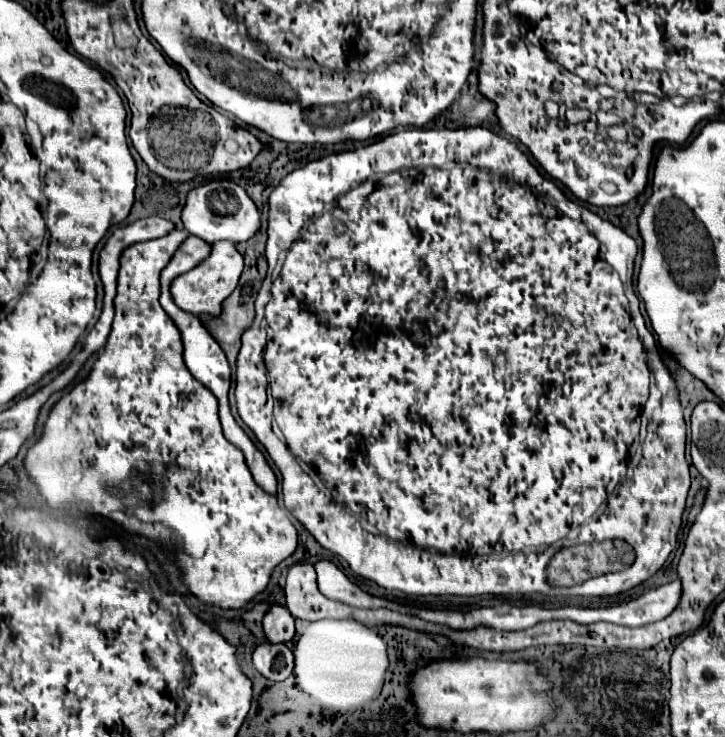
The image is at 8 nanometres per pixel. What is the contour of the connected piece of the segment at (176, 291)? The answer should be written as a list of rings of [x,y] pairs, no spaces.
[[[216,242],[212,244],[210,256],[204,258],[196,268],[180,274],[172,284],[170,284],[170,294],[172,300],[178,308],[190,312],[190,314],[210,314],[218,316],[222,302],[232,294],[232,290],[238,284],[238,278],[244,268],[244,258],[236,250],[232,242]]]

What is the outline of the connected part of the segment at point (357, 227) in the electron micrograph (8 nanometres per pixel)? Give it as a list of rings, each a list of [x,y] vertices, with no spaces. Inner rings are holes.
[[[478,126],[478,127],[465,127],[465,128],[458,128],[458,129],[452,129],[452,130],[450,130],[450,128],[408,128],[408,129],[404,129],[404,130],[402,130],[402,131],[400,131],[400,132],[392,132],[392,133],[390,133],[390,134],[388,134],[388,135],[386,135],[386,136],[384,136],[384,137],[382,137],[382,138],[380,138],[380,140],[378,140],[378,142],[372,142],[372,144],[368,144],[368,146],[362,146],[362,148],[356,148],[356,150],[346,150],[346,152],[338,152],[338,154],[330,154],[330,156],[324,156],[324,158],[318,158],[318,160],[312,160],[312,162],[308,162],[308,164],[306,164],[306,166],[302,166],[302,168],[298,168],[298,170],[294,170],[294,172],[290,172],[290,174],[288,174],[288,176],[284,176],[284,178],[282,178],[282,180],[280,180],[280,184],[278,184],[278,186],[276,186],[276,188],[274,188],[274,190],[272,190],[272,194],[270,194],[270,200],[268,200],[268,206],[270,206],[270,210],[268,210],[268,240],[266,240],[266,247],[265,247],[265,256],[266,256],[266,259],[267,259],[267,263],[268,263],[268,271],[267,271],[267,275],[266,275],[266,278],[265,278],[265,279],[264,279],[264,281],[263,281],[263,283],[262,283],[262,287],[261,287],[261,288],[260,288],[260,290],[259,290],[259,292],[258,292],[258,294],[259,294],[259,295],[258,295],[258,296],[257,296],[257,298],[256,298],[256,301],[255,301],[255,310],[256,310],[256,316],[255,316],[255,318],[254,318],[254,322],[252,322],[252,326],[250,326],[250,328],[248,328],[248,330],[246,330],[246,332],[244,332],[244,334],[242,334],[242,348],[240,348],[240,354],[238,354],[238,362],[236,362],[236,364],[238,364],[238,366],[236,366],[236,392],[234,392],[234,394],[236,394],[236,402],[238,402],[238,414],[240,414],[240,418],[242,418],[242,422],[244,422],[244,424],[246,424],[246,426],[248,426],[248,428],[250,428],[250,430],[252,430],[252,432],[254,432],[254,436],[256,436],[256,438],[258,438],[258,442],[260,442],[260,444],[262,444],[262,446],[264,446],[264,448],[266,448],[266,452],[268,452],[268,454],[270,454],[270,458],[272,458],[272,460],[274,460],[274,464],[276,464],[276,466],[278,466],[278,468],[280,468],[280,472],[282,472],[282,492],[283,492],[283,496],[284,496],[284,506],[285,506],[285,507],[286,507],[286,508],[288,508],[288,510],[290,510],[290,512],[292,512],[292,516],[294,516],[294,518],[296,518],[296,520],[298,520],[298,522],[300,522],[300,524],[302,524],[302,526],[304,526],[304,528],[306,528],[306,530],[308,530],[308,532],[310,532],[310,534],[312,534],[312,536],[314,536],[314,538],[316,538],[316,542],[318,542],[318,544],[320,544],[320,546],[322,546],[322,548],[326,548],[326,550],[330,550],[330,552],[334,552],[334,554],[338,554],[338,556],[342,556],[342,558],[344,558],[344,560],[346,560],[346,562],[348,562],[348,566],[350,566],[350,568],[352,568],[352,572],[354,572],[354,574],[358,574],[358,576],[362,576],[362,578],[368,578],[368,580],[372,580],[372,582],[376,582],[376,584],[378,584],[378,586],[382,586],[382,588],[386,588],[386,590],[400,590],[400,592],[404,592],[404,594],[408,594],[408,596],[482,596],[482,594],[496,594],[496,596],[506,596],[506,594],[520,594],[520,596],[526,596],[526,594],[536,594],[536,592],[538,592],[538,594],[544,594],[544,596],[558,596],[558,594],[562,594],[562,596],[614,596],[614,594],[620,594],[620,592],[626,592],[626,590],[632,590],[632,588],[634,588],[634,586],[638,586],[638,584],[642,584],[642,582],[644,582],[644,580],[648,580],[648,578],[650,578],[650,576],[654,576],[654,574],[656,574],[656,572],[658,572],[658,570],[660,570],[660,568],[662,568],[662,564],[664,564],[664,562],[666,562],[666,558],[668,558],[668,556],[670,556],[670,552],[672,552],[672,550],[674,550],[674,548],[676,548],[676,536],[678,536],[678,530],[680,530],[680,524],[682,524],[682,512],[684,512],[684,506],[686,506],[686,494],[688,494],[688,488],[690,488],[690,472],[688,472],[688,462],[686,462],[686,456],[684,456],[684,446],[686,446],[686,424],[684,424],[684,418],[682,418],[682,406],[680,406],[680,400],[678,400],[678,388],[676,388],[676,382],[674,382],[674,380],[672,380],[672,374],[670,374],[670,370],[668,370],[668,368],[666,368],[666,364],[664,364],[664,360],[662,360],[662,356],[660,356],[660,350],[658,350],[658,344],[656,344],[656,338],[654,338],[654,336],[652,336],[652,334],[650,334],[650,332],[648,332],[648,328],[646,328],[646,324],[644,324],[644,318],[642,318],[642,314],[640,314],[640,308],[638,308],[638,298],[636,298],[636,294],[634,294],[634,288],[632,288],[632,290],[630,290],[630,286],[632,286],[632,272],[634,272],[634,258],[636,258],[636,242],[634,242],[634,238],[630,238],[630,236],[628,236],[628,234],[626,234],[626,231],[625,231],[625,230],[624,230],[624,229],[623,229],[623,228],[622,228],[622,227],[620,227],[620,226],[614,226],[614,224],[612,224],[612,222],[608,222],[608,220],[602,220],[602,218],[600,218],[600,216],[596,216],[596,214],[592,214],[592,212],[590,212],[590,210],[586,210],[586,208],[580,208],[580,206],[574,206],[574,202],[572,202],[572,200],[568,200],[568,198],[566,198],[566,196],[564,196],[564,192],[562,192],[562,190],[560,190],[560,188],[558,188],[558,186],[556,186],[556,184],[554,184],[554,182],[552,182],[552,180],[548,180],[548,178],[544,178],[544,176],[540,176],[540,172],[538,172],[538,170],[536,170],[536,168],[534,168],[534,166],[532,166],[532,162],[530,162],[530,160],[528,160],[528,158],[526,158],[526,156],[524,156],[524,154],[522,154],[522,152],[520,152],[520,150],[518,150],[518,146],[516,146],[516,144],[514,144],[514,142],[512,142],[512,140],[506,140],[506,138],[500,138],[500,136],[496,136],[496,134],[492,134],[492,132],[490,132],[490,130],[486,130],[486,128],[484,128],[484,127],[480,127],[480,126]],[[282,252],[286,252],[286,258],[284,258],[284,266],[282,266],[282,270],[280,270],[280,274],[278,274],[278,278],[276,278],[276,280],[274,280],[274,282],[273,282],[273,280],[272,280],[272,273],[273,273],[273,272],[274,272],[274,268],[276,268],[276,264],[278,264],[278,258],[280,258],[280,256],[282,256]],[[648,368],[652,368],[652,372],[654,372],[654,378],[655,378],[655,383],[656,383],[656,386],[657,386],[657,388],[660,388],[660,390],[662,390],[662,394],[664,394],[664,398],[662,398],[662,402],[660,402],[660,410],[658,410],[658,412],[656,412],[656,414],[654,414],[654,416],[652,416],[652,418],[650,418],[650,420],[648,420],[648,436],[646,436],[646,440],[644,440],[644,446],[642,446],[642,460],[640,460],[640,464],[638,464],[638,466],[636,466],[636,468],[634,468],[634,470],[632,470],[632,480],[630,480],[630,478],[626,478],[626,470],[628,470],[628,462],[630,462],[630,456],[632,456],[632,454],[634,454],[634,452],[636,452],[636,450],[638,450],[638,432],[640,432],[640,408],[642,408],[642,410],[644,410],[644,404],[646,404],[646,398],[648,398],[648,374],[650,374],[650,370],[648,370]],[[268,380],[270,380],[270,388],[272,388],[272,396],[274,396],[274,398],[276,398],[276,410],[274,410],[274,415],[273,415],[273,407],[274,407],[274,404],[275,404],[275,401],[274,401],[274,399],[272,399],[272,396],[271,396],[271,394],[270,394],[270,391],[269,391],[269,387],[268,387]],[[274,418],[276,418],[276,422],[278,422],[278,428],[280,428],[280,430],[282,430],[282,434],[284,434],[284,438],[286,438],[286,442],[288,442],[288,446],[286,446],[286,442],[282,442],[282,440],[280,440],[280,438],[278,438],[278,436],[276,436],[276,434],[274,434],[274,430],[272,430],[272,422],[274,422]],[[614,538],[620,538],[620,540],[626,540],[626,542],[628,542],[628,544],[630,544],[630,546],[632,546],[632,548],[634,548],[634,552],[636,552],[636,562],[633,562],[633,564],[631,564],[631,565],[630,565],[630,566],[628,566],[628,567],[626,567],[626,570],[622,570],[622,572],[618,572],[618,576],[616,576],[616,574],[606,574],[606,576],[598,576],[598,578],[590,578],[590,580],[588,580],[588,582],[584,582],[584,584],[580,584],[580,586],[574,586],[574,588],[552,588],[552,586],[548,586],[548,582],[546,582],[546,566],[548,566],[548,562],[550,562],[550,558],[552,558],[552,556],[554,556],[554,554],[556,554],[556,552],[558,552],[558,550],[560,550],[560,548],[564,548],[564,546],[566,546],[566,544],[568,544],[568,546],[574,546],[574,544],[590,544],[590,542],[602,542],[602,540],[614,540]]]

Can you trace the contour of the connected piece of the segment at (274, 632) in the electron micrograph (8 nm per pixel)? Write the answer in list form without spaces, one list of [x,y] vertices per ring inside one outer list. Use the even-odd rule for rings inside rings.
[[[272,606],[264,616],[264,634],[272,644],[290,642],[294,638],[294,618],[284,606]]]

